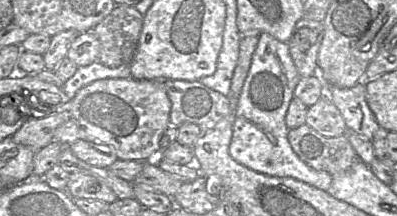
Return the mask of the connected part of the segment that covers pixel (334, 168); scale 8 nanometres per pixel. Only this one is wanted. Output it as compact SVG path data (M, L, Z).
M303 124L289 129L288 140L306 165L331 176L347 171L360 160L347 135L326 137Z

